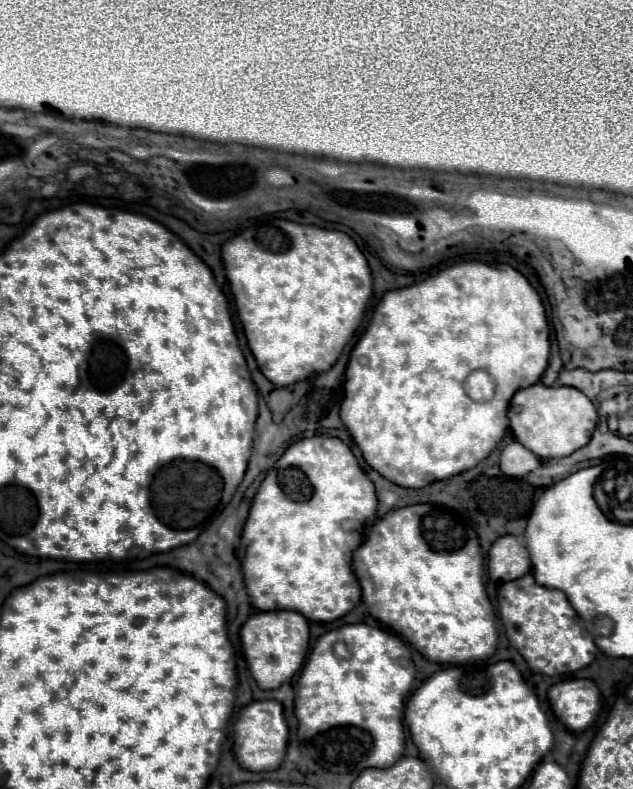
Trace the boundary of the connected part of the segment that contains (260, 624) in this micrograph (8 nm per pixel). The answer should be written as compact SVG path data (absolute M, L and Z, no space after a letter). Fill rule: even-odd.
M273 610L273 612L255 612L241 626L241 644L243 654L249 664L249 670L261 690L279 688L289 680L305 662L309 648L309 624L303 614L295 610Z

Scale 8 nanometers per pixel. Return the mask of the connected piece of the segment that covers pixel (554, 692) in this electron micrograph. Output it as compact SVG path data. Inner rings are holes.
M563 680L549 688L549 702L559 722L573 732L581 732L597 718L599 688L591 680Z

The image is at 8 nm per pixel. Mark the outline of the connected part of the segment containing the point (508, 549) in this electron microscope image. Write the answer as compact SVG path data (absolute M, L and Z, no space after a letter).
M515 536L497 538L489 550L489 576L493 580L509 582L531 572L531 560L527 548L519 544Z

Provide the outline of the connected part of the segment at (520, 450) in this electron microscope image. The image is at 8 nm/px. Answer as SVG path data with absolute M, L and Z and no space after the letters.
M511 442L503 448L503 452L499 456L499 466L501 466L503 474L521 478L521 476L527 476L529 472L533 472L535 468L539 468L541 460L531 450L527 450L523 444Z

